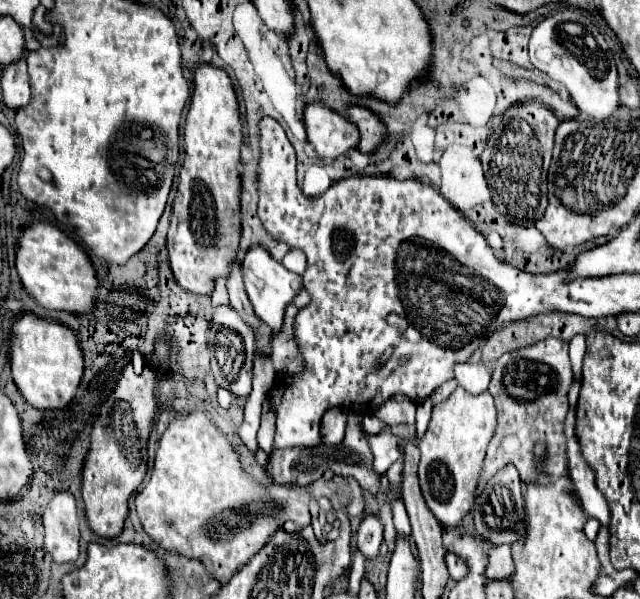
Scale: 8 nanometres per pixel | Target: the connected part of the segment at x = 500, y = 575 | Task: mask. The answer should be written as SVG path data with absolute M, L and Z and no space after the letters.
M499 545L489 551L489 565L487 565L487 579L493 581L509 581L513 577L515 565L511 561L509 545Z

